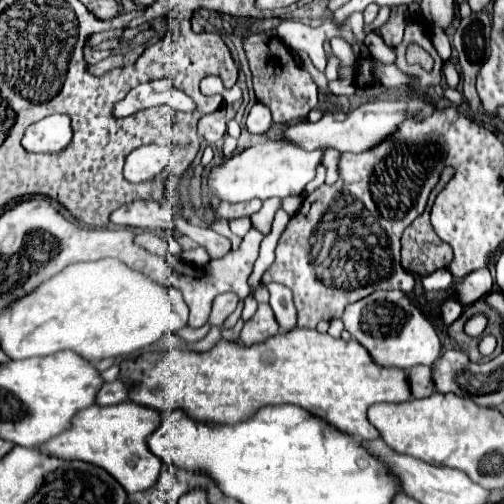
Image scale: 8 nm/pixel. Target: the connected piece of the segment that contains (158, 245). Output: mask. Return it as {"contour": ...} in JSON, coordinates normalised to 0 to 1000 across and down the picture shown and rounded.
{"contour":[[[278,462],[278,466],[270,466],[266,482],[278,486],[278,490],[286,490],[290,498],[298,498],[306,506],[329,506],[333,502],[329,474],[325,470],[313,470],[306,462]]]}

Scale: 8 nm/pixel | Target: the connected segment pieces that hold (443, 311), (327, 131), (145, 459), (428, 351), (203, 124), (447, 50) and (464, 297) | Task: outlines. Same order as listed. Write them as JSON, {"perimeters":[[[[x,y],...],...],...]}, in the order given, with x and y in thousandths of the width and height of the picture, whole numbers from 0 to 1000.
{"perimeters":[[[[881,597],[873,605],[873,629],[885,645],[895,645],[903,635],[907,635],[919,619],[917,605],[909,597]]],[[[754,192],[730,204],[718,204],[714,212],[698,216],[698,220],[659,220],[659,224],[643,224],[635,240],[619,244],[619,240],[595,240],[587,248],[571,248],[560,260],[560,276],[575,280],[607,300],[623,300],[623,296],[671,296],[675,304],[683,300],[698,300],[698,304],[718,304],[742,288],[750,288],[758,276],[766,276],[774,264],[782,264],[794,244],[806,236],[806,224],[837,236],[845,228],[853,228],[853,220],[861,216],[861,208],[845,196],[845,192],[813,192],[813,196],[774,196],[774,192]]],[[[262,796],[234,800],[222,808],[183,804],[179,812],[163,812],[139,835],[139,851],[115,867],[91,875],[91,883],[71,883],[67,891],[131,911],[131,915],[171,915],[210,931],[246,970],[250,978],[290,974],[298,970],[317,942],[321,915],[298,899],[290,887],[290,867],[317,843],[317,819],[310,812],[290,812]]],[[[746,577],[730,589],[690,605],[683,613],[679,641],[683,641],[683,653],[698,665],[698,673],[718,681],[726,688],[726,696],[734,700],[734,708],[742,712],[742,720],[750,720],[758,728],[813,732],[821,724],[857,724],[873,704],[873,673],[869,673],[857,641],[798,577]]],[[[437,224],[409,228],[409,232],[401,232],[397,244],[393,244],[393,264],[405,268],[417,288],[429,284],[433,276],[440,276],[440,272],[444,272],[444,260],[448,260],[448,256],[444,256],[440,244],[437,244]]],[[[857,65],[857,81],[861,81],[865,101],[873,105],[873,113],[877,113],[881,121],[889,121],[893,109],[897,109],[897,93],[893,93],[889,69],[885,69],[885,65]]],[[[968,532],[950,534],[925,546],[913,562],[905,562],[905,589],[917,605],[933,605],[972,581],[980,563],[978,550]]]]}

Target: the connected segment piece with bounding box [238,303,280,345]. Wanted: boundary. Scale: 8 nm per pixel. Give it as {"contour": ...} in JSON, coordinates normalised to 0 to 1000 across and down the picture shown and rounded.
{"contour":[[[516,601],[512,617],[504,621],[504,629],[484,641],[472,677],[484,681],[484,685],[504,685],[504,681],[528,677],[532,669],[540,669],[552,657],[556,657],[556,649],[548,641],[548,629],[544,629],[536,605],[532,601]]]}

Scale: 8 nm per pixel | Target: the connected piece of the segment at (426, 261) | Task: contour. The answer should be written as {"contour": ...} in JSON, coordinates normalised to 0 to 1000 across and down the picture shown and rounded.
{"contour":[[[873,363],[853,387],[845,419],[798,466],[798,530],[821,546],[853,546],[865,534],[885,532],[899,514],[897,492],[865,470],[853,450],[853,407]]]}

